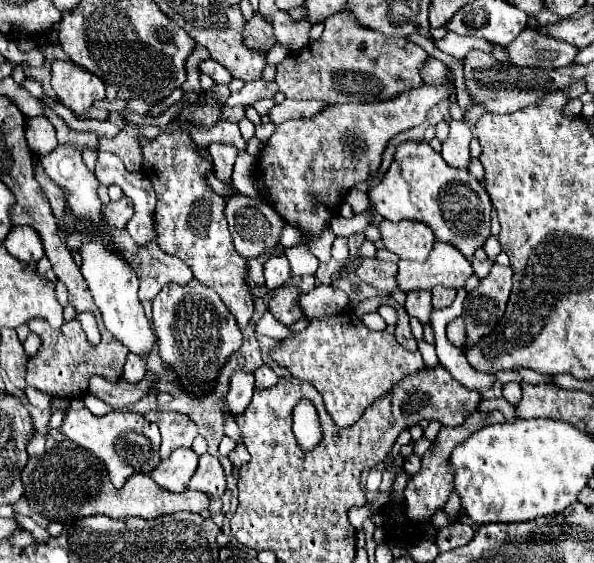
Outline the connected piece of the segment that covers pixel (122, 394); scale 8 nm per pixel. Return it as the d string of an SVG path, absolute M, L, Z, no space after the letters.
M90 376L88 392L110 404L114 410L122 410L124 406L132 406L146 396L148 380L152 380L152 376L146 376L140 384L130 384L124 380L110 382L102 376Z

